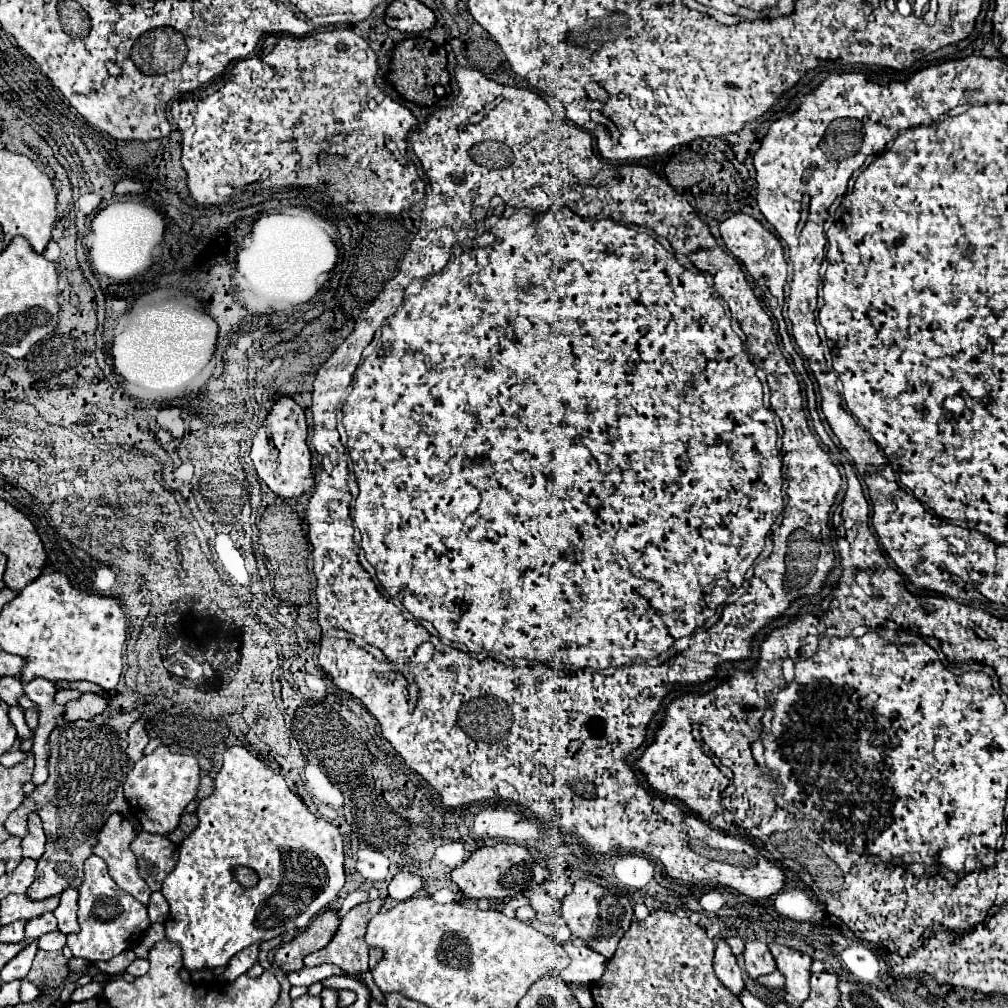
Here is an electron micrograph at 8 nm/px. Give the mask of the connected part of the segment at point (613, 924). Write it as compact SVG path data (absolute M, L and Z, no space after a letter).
M577 880L573 886L573 892L567 894L561 902L563 906L563 918L569 926L569 930L587 942L589 948L603 954L605 958L611 958L617 950L617 944L625 930L629 930L629 924L633 920L633 908L625 896L613 894L601 884L595 884L591 880Z

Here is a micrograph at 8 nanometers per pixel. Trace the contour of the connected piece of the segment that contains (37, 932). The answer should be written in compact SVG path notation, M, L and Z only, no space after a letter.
M45 914L45 916L39 916L39 918L33 918L27 922L25 926L25 936L27 940L37 940L41 938L43 934L47 932L55 932L57 930L57 920L53 914Z

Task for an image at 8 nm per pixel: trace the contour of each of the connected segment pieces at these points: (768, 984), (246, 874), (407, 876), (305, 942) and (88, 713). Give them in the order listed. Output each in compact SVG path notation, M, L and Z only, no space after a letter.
M775 970L775 972L771 972L771 974L765 974L765 976L761 976L761 978L759 978L759 982L761 982L765 988L769 988L769 990L775 990L775 988L783 988L783 984L785 984L785 978L781 976L781 972L779 972L779 970Z
M237 868L237 870L235 870L235 878L237 878L243 886L253 886L253 884L257 884L257 874L255 874L253 870L249 870L249 868Z
M401 871L391 880L388 886L388 895L397 901L407 900L424 887L425 881L422 877Z
M337 910L321 912L319 916L313 918L313 922L301 934L297 934L291 942L283 944L277 950L275 960L279 962L279 966L285 972L301 970L303 968L303 958L311 952L317 952L317 950L325 948L325 944L329 944L329 940L335 936L337 928L339 928Z
M83 694L79 700L69 702L65 706L65 720L93 720L97 714L103 714L107 708L107 700L97 694Z

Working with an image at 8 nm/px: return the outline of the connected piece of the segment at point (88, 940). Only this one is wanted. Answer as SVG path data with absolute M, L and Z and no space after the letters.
M89 856L85 862L85 880L79 888L77 902L79 902L81 932L67 936L67 946L71 948L75 958L83 958L89 962L111 960L113 956L133 948L141 940L143 932L151 926L147 916L147 906L143 906L131 894L123 892L111 880L107 864L97 856Z

